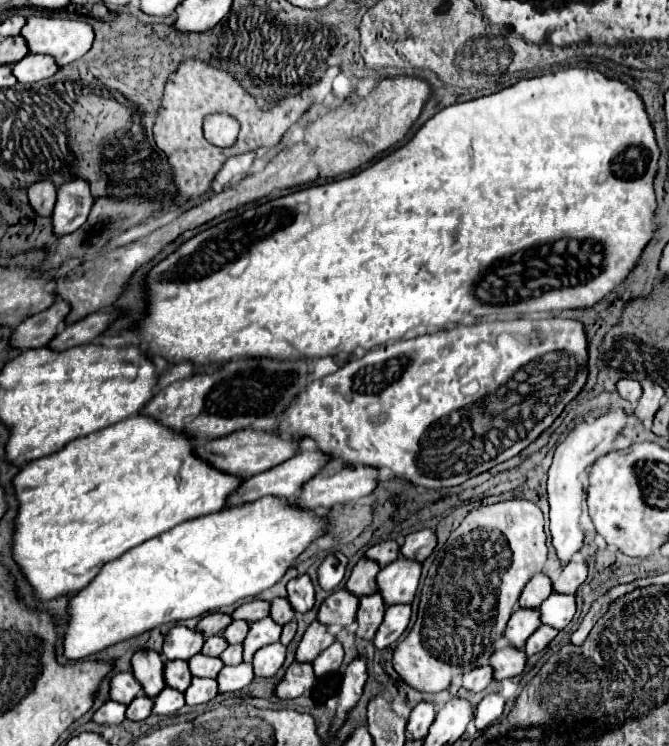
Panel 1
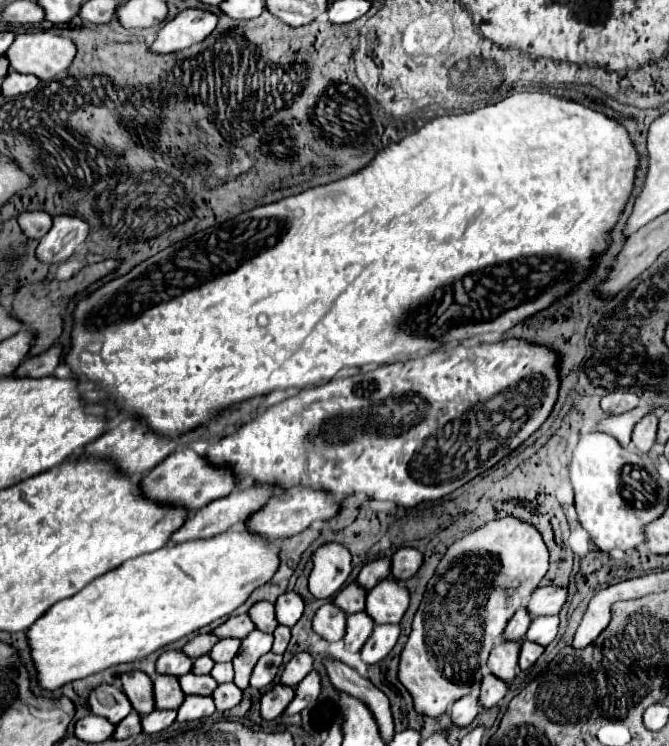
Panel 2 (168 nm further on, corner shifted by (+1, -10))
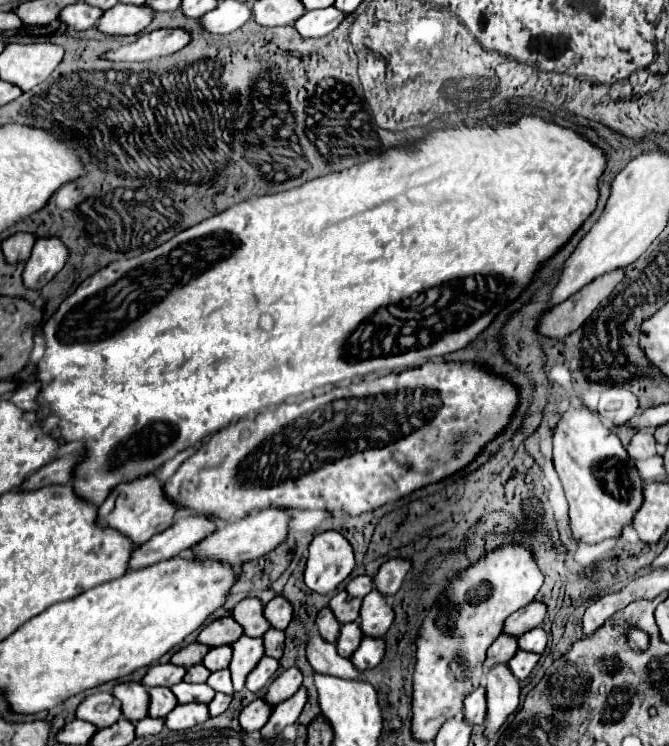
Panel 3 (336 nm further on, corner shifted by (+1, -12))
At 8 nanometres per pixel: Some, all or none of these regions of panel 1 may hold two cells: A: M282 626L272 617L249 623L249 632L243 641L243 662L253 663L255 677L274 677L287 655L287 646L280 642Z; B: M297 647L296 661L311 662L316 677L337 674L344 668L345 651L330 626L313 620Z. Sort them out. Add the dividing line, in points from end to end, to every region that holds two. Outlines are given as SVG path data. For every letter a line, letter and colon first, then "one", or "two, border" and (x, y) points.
A: two, border (278, 641), (262, 646), (253, 655), (252, 661)
B: two, border (336, 641), (323, 650), (311, 663)

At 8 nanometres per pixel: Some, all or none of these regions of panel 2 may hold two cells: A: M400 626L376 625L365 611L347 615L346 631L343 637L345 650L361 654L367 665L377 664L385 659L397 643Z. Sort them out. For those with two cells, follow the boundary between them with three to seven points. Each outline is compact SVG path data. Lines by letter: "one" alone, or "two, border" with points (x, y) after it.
A: two, border (375, 624), (362, 645), (360, 653)

